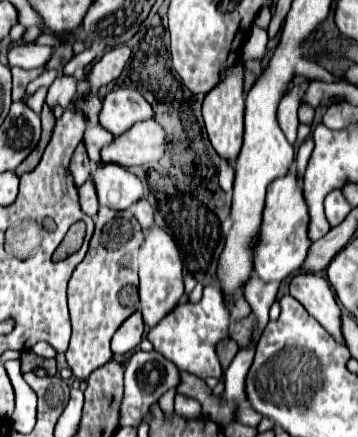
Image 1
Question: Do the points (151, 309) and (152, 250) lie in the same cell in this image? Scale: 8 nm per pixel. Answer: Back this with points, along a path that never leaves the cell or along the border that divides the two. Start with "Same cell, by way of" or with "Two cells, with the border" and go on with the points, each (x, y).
Same cell, by way of (156, 279)

